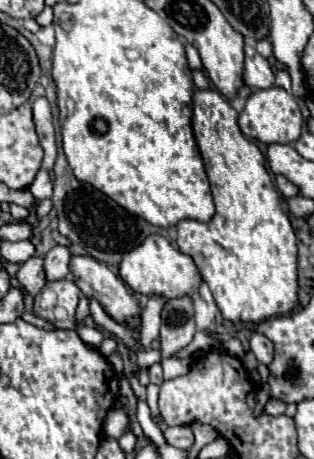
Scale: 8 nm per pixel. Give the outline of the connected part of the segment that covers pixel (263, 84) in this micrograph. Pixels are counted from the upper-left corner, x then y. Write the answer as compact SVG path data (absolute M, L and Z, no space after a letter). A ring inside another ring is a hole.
M245 46L245 70L243 70L243 82L251 90L259 88L271 88L275 82L275 74L269 66L269 62L251 46Z

